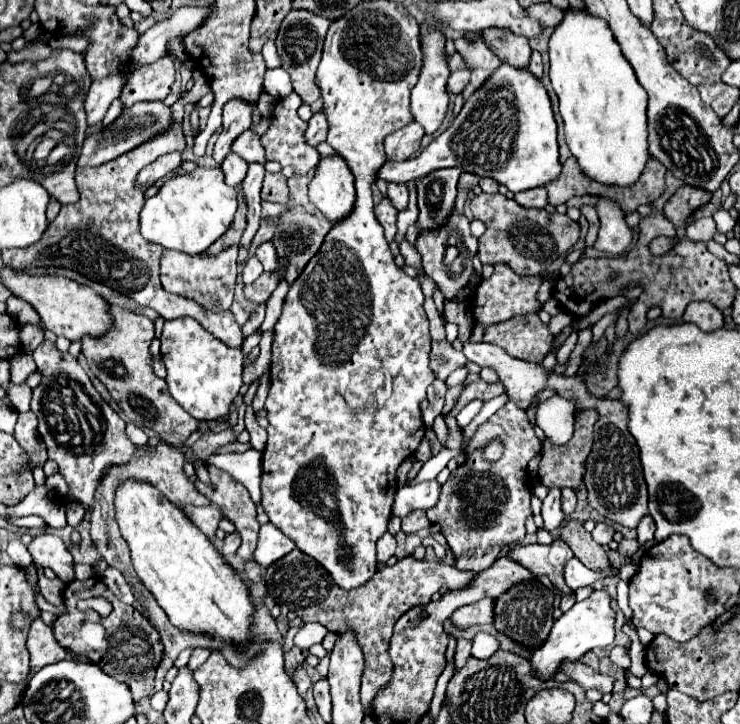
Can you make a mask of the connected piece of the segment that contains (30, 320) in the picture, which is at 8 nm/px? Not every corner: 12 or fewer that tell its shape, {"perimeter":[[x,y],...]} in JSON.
{"perimeter":[[7,300],[7,312],[25,324],[39,324],[39,314],[29,302]]}

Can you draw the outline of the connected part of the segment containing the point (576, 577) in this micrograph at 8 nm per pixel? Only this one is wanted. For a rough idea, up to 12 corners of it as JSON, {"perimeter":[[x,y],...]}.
{"perimeter":[[577,558],[565,564],[565,584],[575,592],[618,572],[589,570]]}

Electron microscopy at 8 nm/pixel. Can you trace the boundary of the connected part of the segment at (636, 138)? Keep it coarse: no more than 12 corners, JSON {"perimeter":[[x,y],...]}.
{"perimeter":[[567,10],[549,40],[565,142],[599,184],[651,158],[647,92],[609,26]]}

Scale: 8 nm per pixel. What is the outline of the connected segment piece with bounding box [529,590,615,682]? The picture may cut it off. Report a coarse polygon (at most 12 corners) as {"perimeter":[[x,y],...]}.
{"perimeter":[[605,590],[577,602],[531,656],[549,682],[615,640],[615,612]]}

